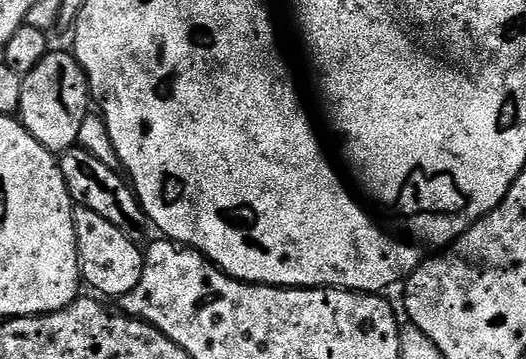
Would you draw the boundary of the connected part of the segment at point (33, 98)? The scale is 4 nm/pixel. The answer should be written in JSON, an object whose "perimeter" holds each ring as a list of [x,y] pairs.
{"perimeter":[[[48,51],[46,56],[41,57],[33,66],[33,70],[29,70],[21,80],[19,85],[19,111],[17,119],[29,134],[33,134],[33,138],[37,138],[37,142],[41,142],[41,146],[45,146],[52,154],[62,154],[79,142],[79,131],[81,130],[81,122],[83,117],[88,115],[87,100],[89,104],[89,89],[87,87],[87,75],[83,73],[83,67],[75,60],[74,55],[70,51],[55,52]]]}

